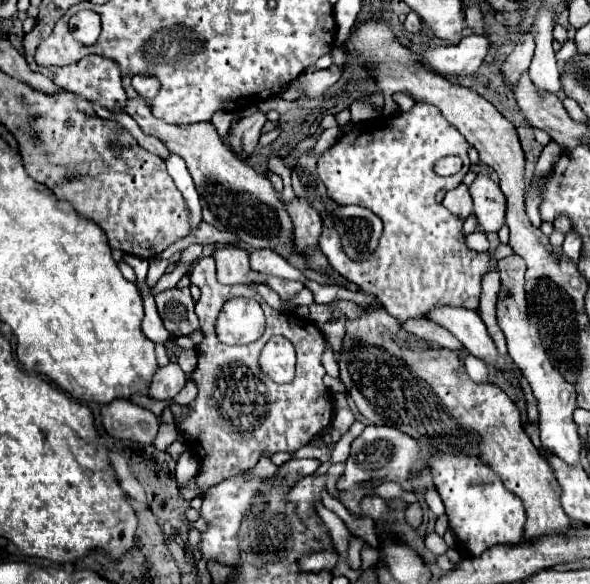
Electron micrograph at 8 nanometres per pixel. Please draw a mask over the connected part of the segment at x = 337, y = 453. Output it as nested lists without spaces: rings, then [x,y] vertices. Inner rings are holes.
[[[360,421],[353,423],[351,429],[334,446],[331,454],[333,464],[346,461],[350,455],[351,443],[363,432],[364,428],[365,425]]]

